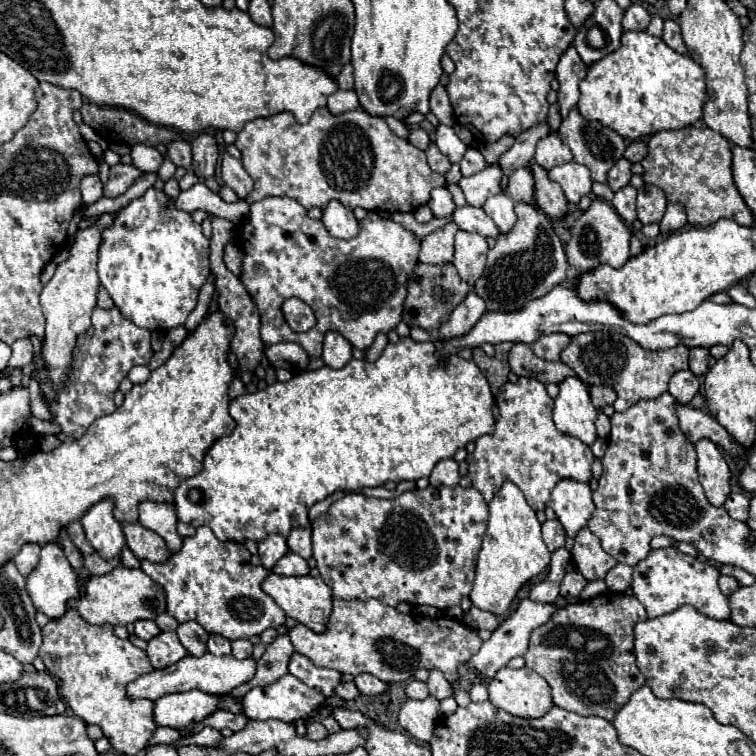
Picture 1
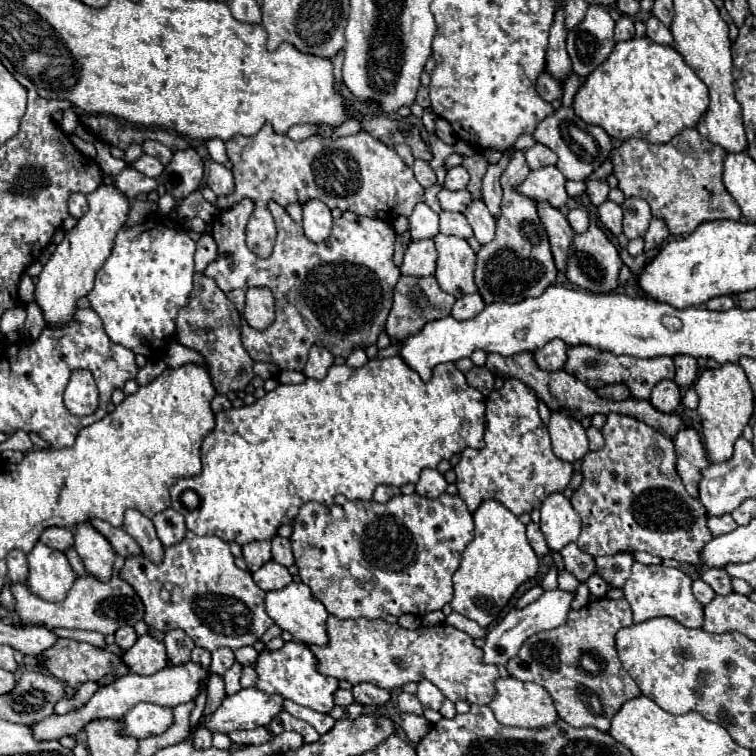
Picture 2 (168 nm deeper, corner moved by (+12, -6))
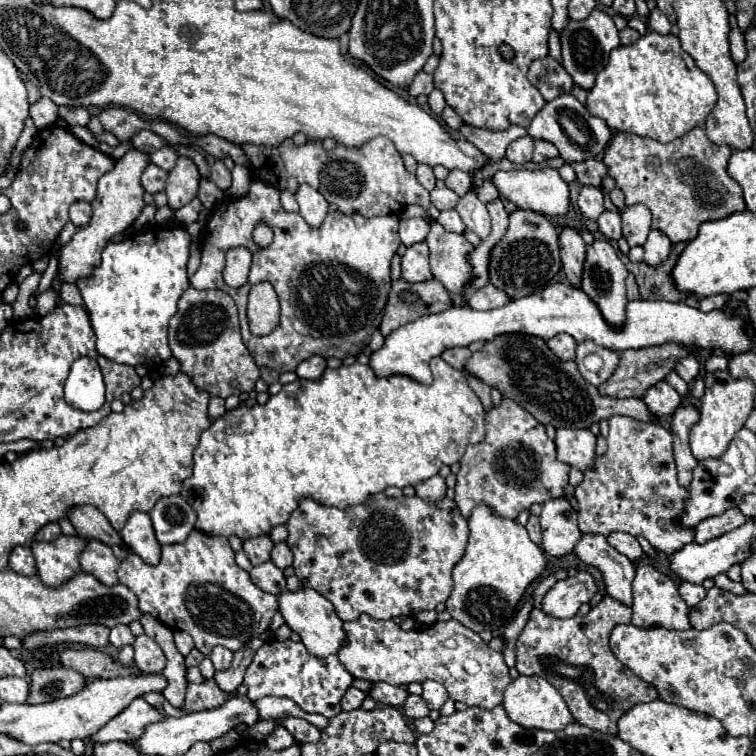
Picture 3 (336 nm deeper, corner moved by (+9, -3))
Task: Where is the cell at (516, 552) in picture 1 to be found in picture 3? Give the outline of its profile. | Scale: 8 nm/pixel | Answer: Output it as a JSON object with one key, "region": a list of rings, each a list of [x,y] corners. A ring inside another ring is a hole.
{"region":[[[477,505],[469,519],[469,543],[463,559],[453,569],[455,589],[447,599],[447,611],[465,627],[481,633],[507,625],[525,589],[545,569],[545,553],[515,519],[497,515],[489,505]]]}

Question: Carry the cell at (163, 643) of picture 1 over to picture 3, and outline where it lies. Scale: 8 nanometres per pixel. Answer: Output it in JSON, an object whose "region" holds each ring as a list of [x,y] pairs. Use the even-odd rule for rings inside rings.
{"region":[[[145,633],[139,635],[133,643],[133,649],[135,649],[135,665],[139,671],[143,671],[143,673],[161,673],[163,671],[165,655],[151,637],[147,637]]]}

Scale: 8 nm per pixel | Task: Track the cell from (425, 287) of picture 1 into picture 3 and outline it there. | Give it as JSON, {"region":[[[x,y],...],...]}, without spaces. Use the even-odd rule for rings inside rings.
{"region":[[[399,279],[391,287],[379,331],[387,337],[391,331],[423,315],[441,313],[453,305],[453,297],[437,279],[429,279],[423,283],[409,283],[405,279]]]}

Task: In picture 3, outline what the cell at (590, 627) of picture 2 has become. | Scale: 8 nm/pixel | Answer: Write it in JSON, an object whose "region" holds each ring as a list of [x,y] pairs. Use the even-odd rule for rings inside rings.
{"region":[[[549,575],[540,581],[533,593],[533,611],[517,639],[515,653],[519,675],[539,675],[549,681],[565,699],[573,719],[589,729],[617,735],[619,717],[637,703],[655,701],[659,695],[649,683],[625,667],[609,647],[611,631],[621,623],[631,623],[631,607],[605,595],[587,615],[555,619],[541,613],[541,599],[557,579]]]}

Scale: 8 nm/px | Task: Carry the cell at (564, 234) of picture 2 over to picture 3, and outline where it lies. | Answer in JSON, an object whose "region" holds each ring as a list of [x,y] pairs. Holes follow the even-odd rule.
{"region":[[[561,227],[559,231],[559,251],[561,251],[561,263],[567,279],[571,285],[579,287],[583,259],[585,259],[585,241],[581,235],[571,227]]]}

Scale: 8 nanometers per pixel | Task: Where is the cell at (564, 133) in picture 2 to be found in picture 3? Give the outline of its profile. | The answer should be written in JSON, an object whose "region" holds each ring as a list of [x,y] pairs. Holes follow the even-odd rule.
{"region":[[[561,95],[553,101],[549,101],[539,111],[539,115],[535,115],[535,119],[531,121],[527,133],[533,139],[543,139],[543,141],[553,143],[559,149],[559,155],[563,157],[563,161],[569,163],[569,165],[577,163],[577,161],[587,161],[587,159],[601,159],[601,155],[605,153],[605,149],[611,141],[611,131],[609,131],[607,123],[599,117],[589,115],[585,105],[581,105],[573,95]],[[571,111],[577,113],[583,127],[579,123],[575,123],[575,115],[571,117]]]}

